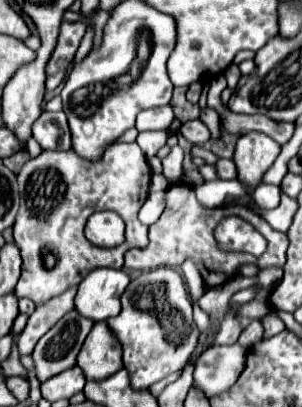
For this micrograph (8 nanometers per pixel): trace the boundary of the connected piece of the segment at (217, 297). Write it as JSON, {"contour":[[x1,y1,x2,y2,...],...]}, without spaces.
{"contour":[[238,274,234,282,228,280,222,288,210,288,210,292,206,292,206,294,198,300,198,306,200,306,204,312,212,314,214,320,218,320,218,318,222,318,222,314,226,312,226,306,228,306,230,296,232,296,234,292,242,290,242,288,250,288,252,282,254,282,254,278,246,278,246,276,240,276,240,274]]}

